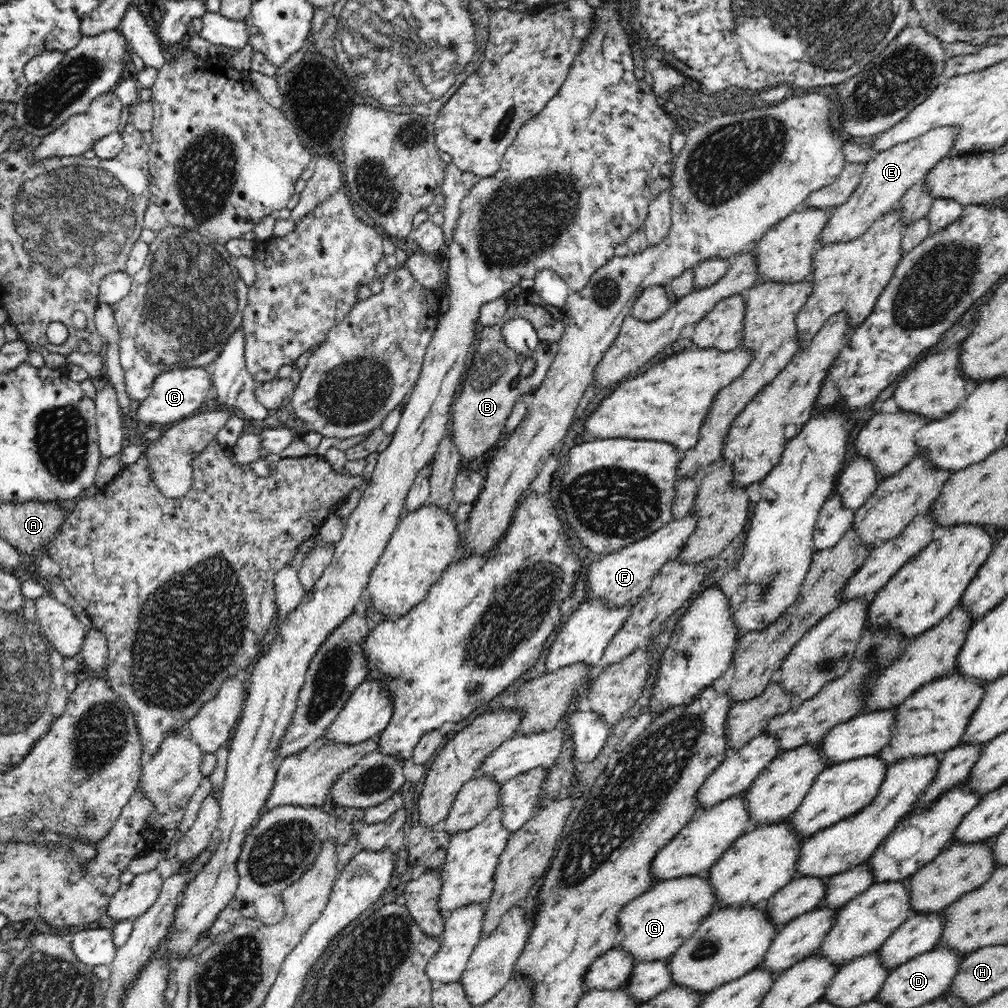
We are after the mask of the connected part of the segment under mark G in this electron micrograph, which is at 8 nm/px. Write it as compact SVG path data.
M707 873L680 876L670 880L655 880L650 890L631 900L618 915L618 945L629 952L636 962L668 959L716 909L716 895Z

